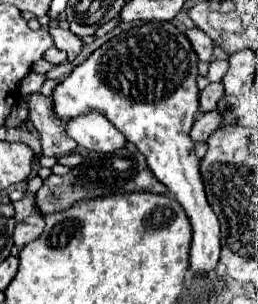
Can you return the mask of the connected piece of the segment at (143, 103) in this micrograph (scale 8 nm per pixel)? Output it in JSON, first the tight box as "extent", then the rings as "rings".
{"extent":[52,22,220,272],"rings":[[[154,22],[130,28],[128,32],[122,32],[108,42],[104,42],[84,64],[76,66],[64,80],[58,82],[58,86],[52,92],[52,110],[54,116],[60,120],[72,120],[80,114],[88,112],[100,112],[104,114],[124,136],[128,142],[132,142],[146,158],[150,170],[154,176],[170,190],[170,194],[180,202],[184,208],[190,226],[192,226],[192,248],[190,248],[190,268],[192,272],[212,272],[218,264],[220,256],[220,224],[216,214],[212,212],[210,204],[206,202],[204,184],[198,172],[200,160],[194,154],[194,142],[188,136],[194,114],[198,112],[198,88],[196,88],[196,52],[192,52],[192,46],[188,44],[188,38],[170,22]]]}

